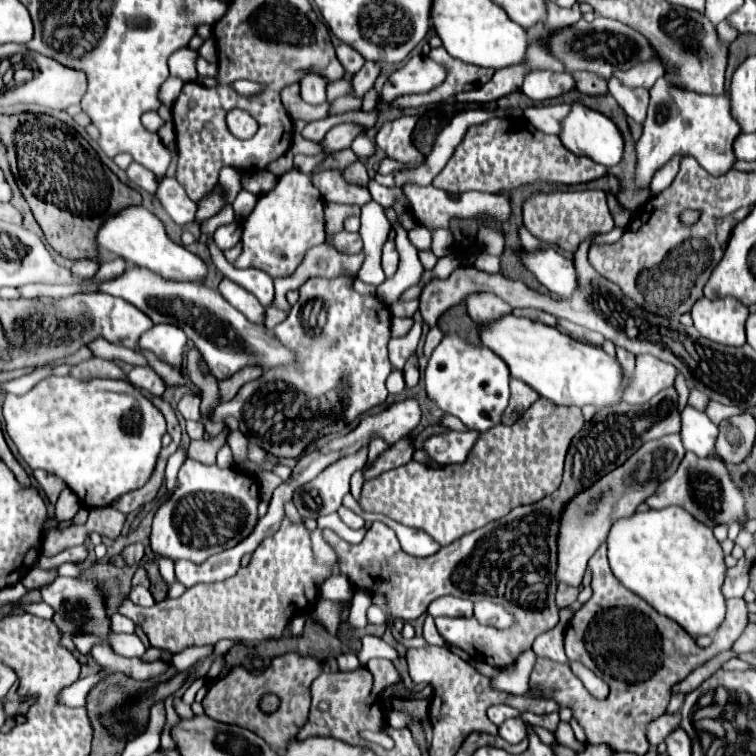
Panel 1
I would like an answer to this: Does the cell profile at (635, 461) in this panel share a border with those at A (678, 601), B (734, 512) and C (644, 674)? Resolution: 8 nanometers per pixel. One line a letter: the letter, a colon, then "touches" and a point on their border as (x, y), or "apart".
A: touches (613, 522)
B: touches (665, 479)
C: touches (593, 553)

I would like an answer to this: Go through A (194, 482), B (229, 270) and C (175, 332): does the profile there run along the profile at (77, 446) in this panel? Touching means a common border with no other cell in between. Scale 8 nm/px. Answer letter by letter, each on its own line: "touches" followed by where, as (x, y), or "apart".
A: apart
B: apart
C: apart

